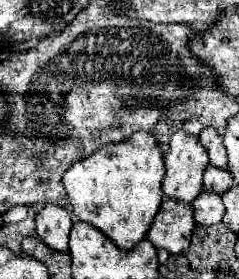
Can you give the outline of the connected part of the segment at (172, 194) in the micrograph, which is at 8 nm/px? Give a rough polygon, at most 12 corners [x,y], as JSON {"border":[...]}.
{"border":[[177,131],[165,155],[163,193],[191,203],[203,191],[207,149]]}

